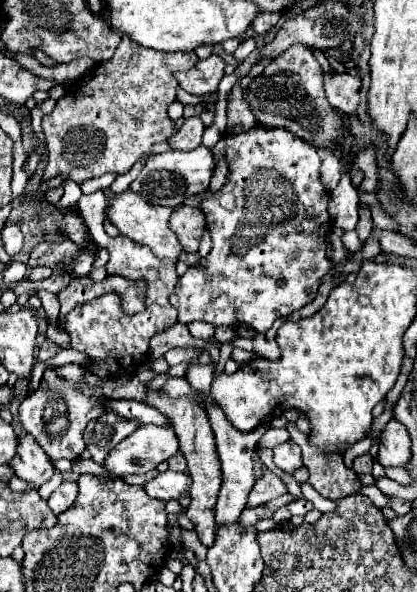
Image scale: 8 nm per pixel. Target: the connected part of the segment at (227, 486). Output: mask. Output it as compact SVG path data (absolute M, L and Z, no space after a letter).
M209 403L209 421L215 433L215 443L217 443L217 455L221 461L221 471L223 471L223 483L221 483L221 491L217 497L217 503L213 507L213 515L215 515L215 529L221 527L231 527L237 523L241 511L245 509L249 491L255 485L255 475L253 475L253 463L251 463L251 451L253 447L257 447L257 441L267 433L269 425L261 425L255 431L251 431L249 435L241 435L241 431L237 431L235 427L229 427L229 423L225 423L225 415L221 415L221 411L217 411L217 407L213 407L213 403Z

